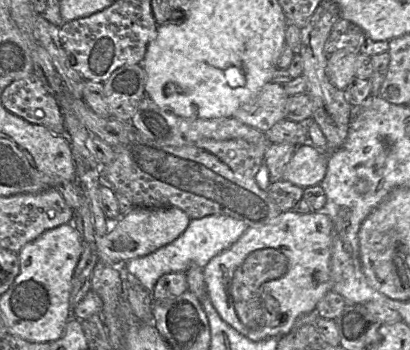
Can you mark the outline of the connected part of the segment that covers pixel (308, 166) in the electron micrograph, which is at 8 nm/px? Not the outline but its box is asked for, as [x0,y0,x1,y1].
[282,144,328,189]

